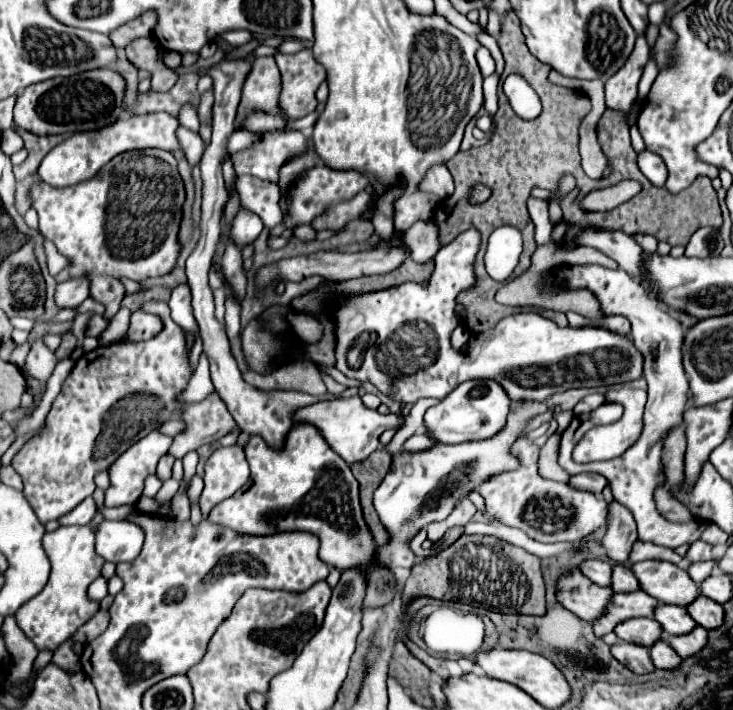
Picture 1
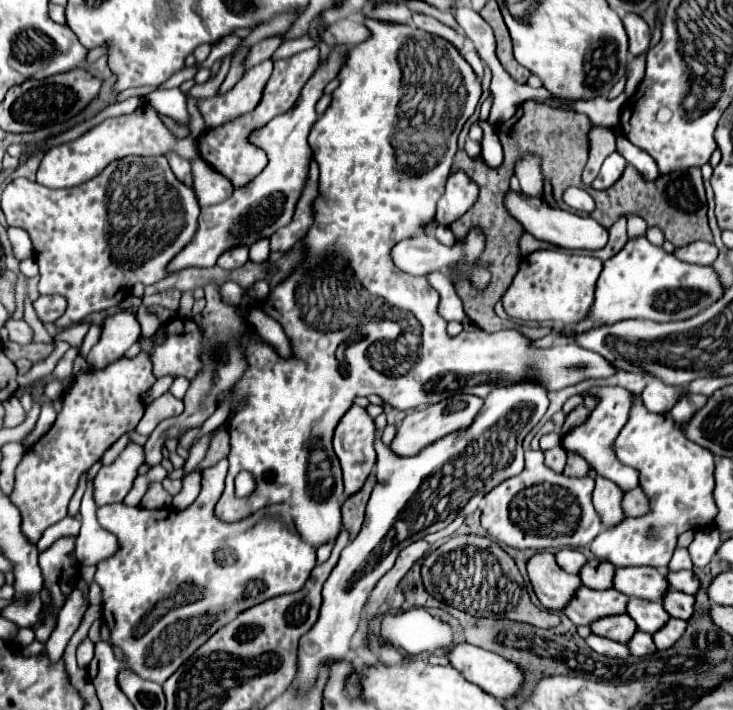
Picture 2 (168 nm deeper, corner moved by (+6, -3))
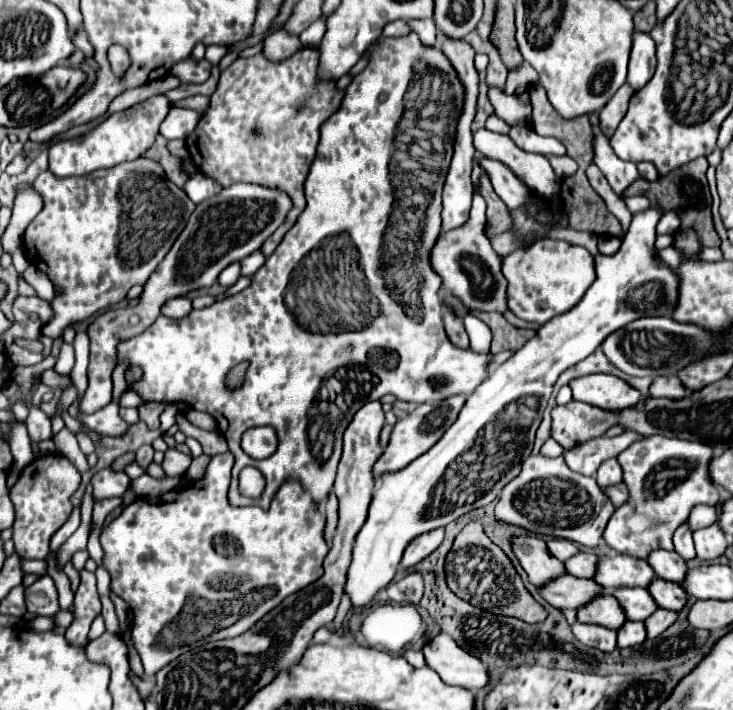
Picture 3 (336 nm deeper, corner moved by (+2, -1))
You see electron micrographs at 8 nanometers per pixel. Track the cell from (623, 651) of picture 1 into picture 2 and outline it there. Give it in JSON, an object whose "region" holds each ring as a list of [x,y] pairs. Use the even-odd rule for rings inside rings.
{"region":[[[591,635],[591,637],[587,637],[587,643],[599,655],[607,655],[607,657],[613,657],[613,659],[629,657],[629,647],[621,645],[621,643],[615,643],[611,639],[605,639],[605,637],[599,637],[599,635]]]}

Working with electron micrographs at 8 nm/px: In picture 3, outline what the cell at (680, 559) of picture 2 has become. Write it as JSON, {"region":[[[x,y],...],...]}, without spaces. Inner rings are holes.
{"region":[[[685,521],[685,525],[679,525],[679,529],[673,535],[673,543],[675,543],[675,551],[685,559],[693,559],[695,557],[695,547],[693,547],[693,539],[691,539],[691,529],[689,523]]]}

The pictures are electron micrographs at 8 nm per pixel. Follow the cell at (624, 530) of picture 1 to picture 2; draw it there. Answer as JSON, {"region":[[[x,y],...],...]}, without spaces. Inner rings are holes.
{"region":[[[597,477],[595,483],[597,483],[595,491],[593,491],[595,511],[599,513],[605,529],[615,527],[617,523],[621,523],[621,519],[625,519],[625,513],[621,511],[623,491],[615,483],[611,483],[609,479],[603,479],[603,477]]]}

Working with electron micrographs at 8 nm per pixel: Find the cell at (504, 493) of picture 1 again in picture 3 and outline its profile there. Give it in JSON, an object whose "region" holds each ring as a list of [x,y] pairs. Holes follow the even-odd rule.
{"region":[[[531,455],[523,461],[521,473],[509,481],[497,503],[497,519],[519,525],[527,531],[569,539],[585,547],[597,547],[615,507],[599,489],[595,477],[585,477],[567,467],[563,457],[549,459]]]}

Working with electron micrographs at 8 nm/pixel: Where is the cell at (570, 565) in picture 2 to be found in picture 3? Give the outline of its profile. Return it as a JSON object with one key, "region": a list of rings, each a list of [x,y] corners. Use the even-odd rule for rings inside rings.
{"region":[[[547,537],[545,541],[547,541],[547,549],[549,549],[549,553],[555,555],[559,561],[565,561],[565,559],[569,559],[571,555],[575,555],[575,553],[579,551],[579,549],[577,549],[571,541],[567,541],[567,539]]]}

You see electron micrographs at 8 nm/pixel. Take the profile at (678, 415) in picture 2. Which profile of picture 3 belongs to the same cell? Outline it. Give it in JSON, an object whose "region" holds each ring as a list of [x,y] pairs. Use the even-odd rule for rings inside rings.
{"region":[[[665,375],[657,385],[651,383],[649,387],[649,395],[651,397],[667,397],[667,399],[677,399],[677,397],[685,397],[687,391],[681,385],[681,381],[677,379],[677,375]]]}

